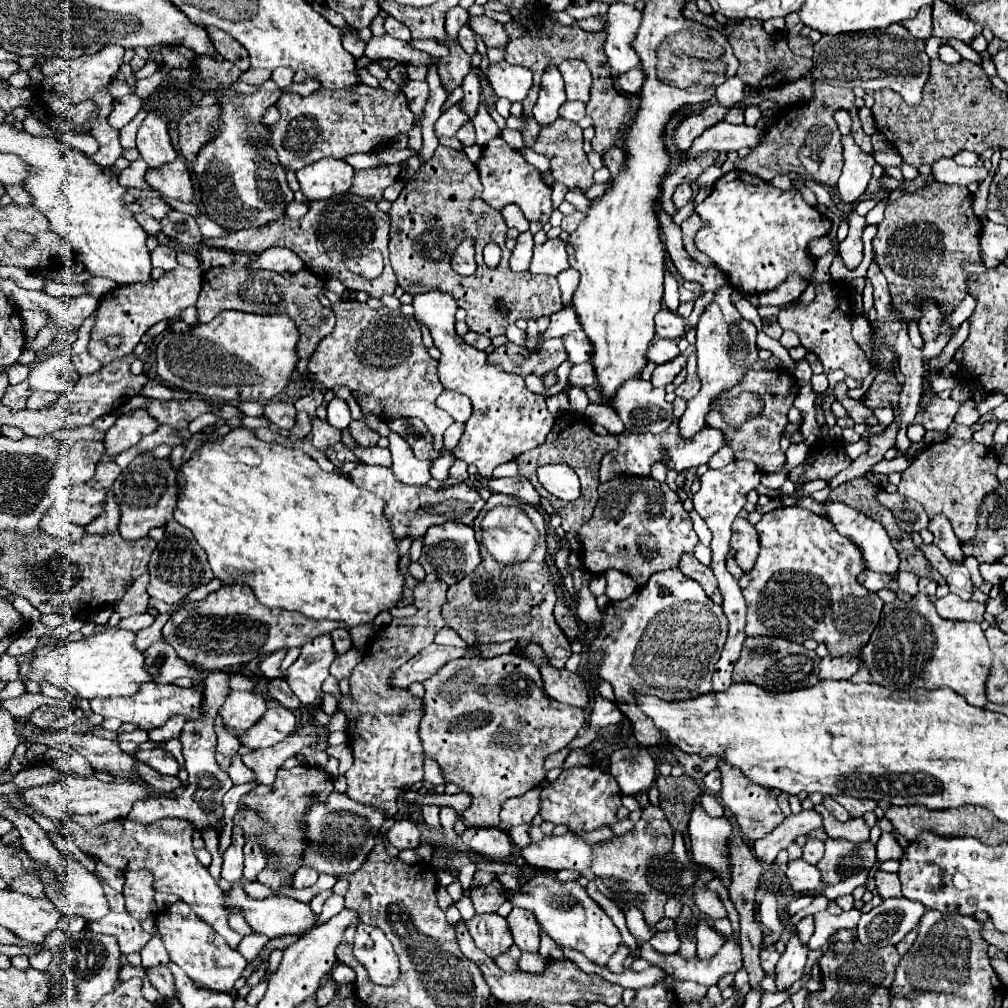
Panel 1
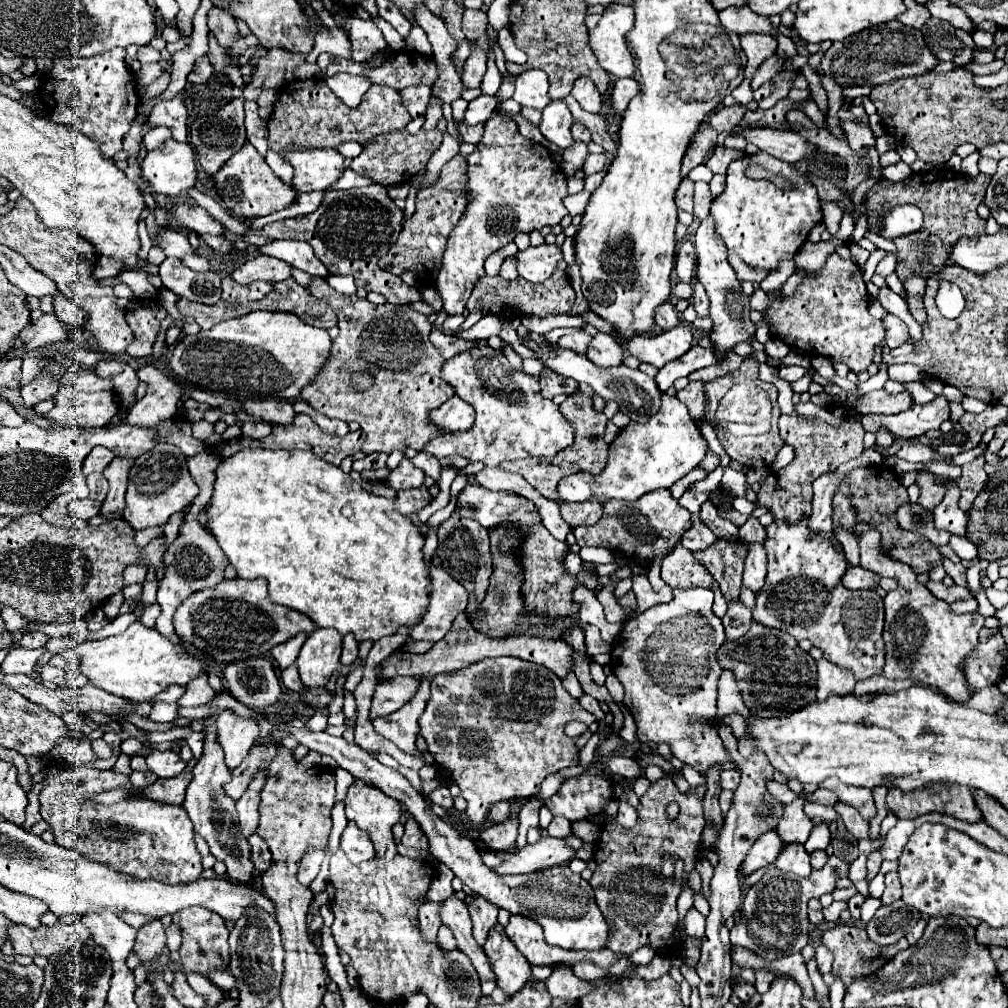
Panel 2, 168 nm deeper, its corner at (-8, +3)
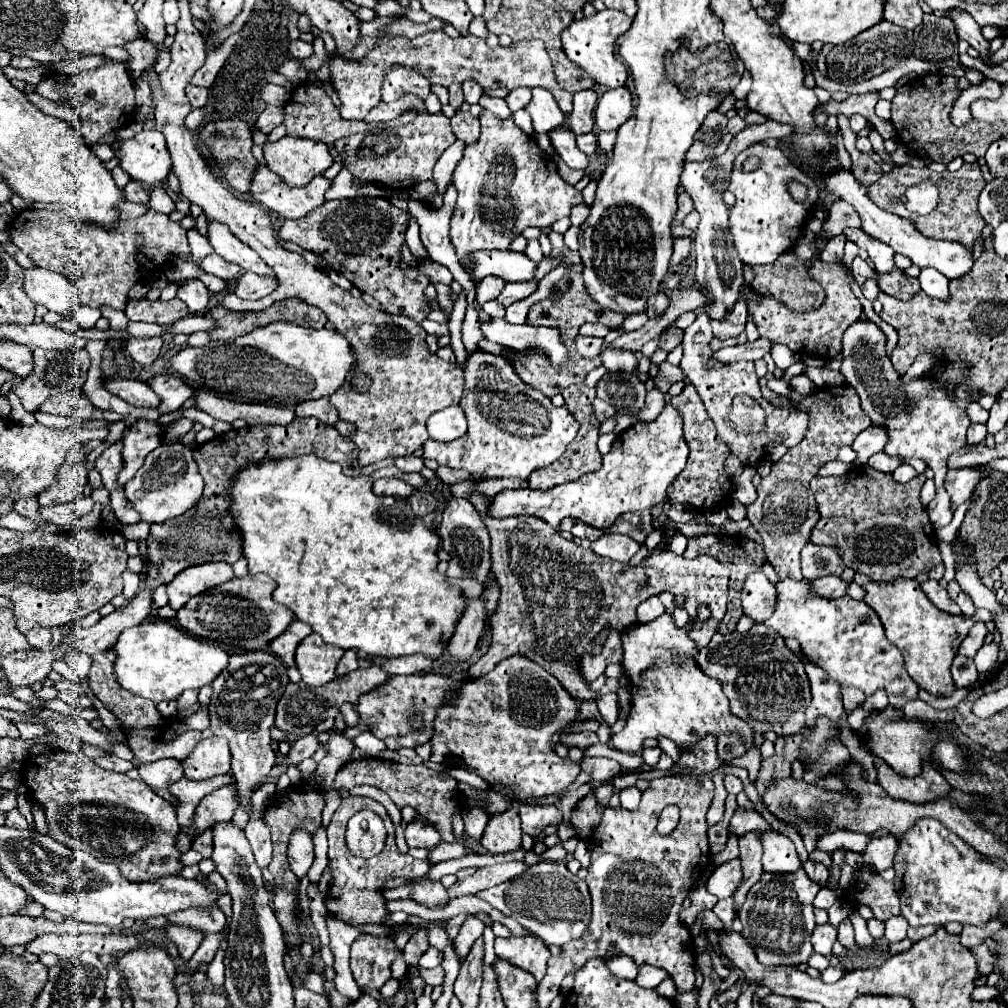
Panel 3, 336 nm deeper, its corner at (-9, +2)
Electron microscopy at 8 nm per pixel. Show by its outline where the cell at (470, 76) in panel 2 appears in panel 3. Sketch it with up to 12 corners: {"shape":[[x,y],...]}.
{"shape":[[464,81],[464,101],[478,103],[484,89],[476,81]]}

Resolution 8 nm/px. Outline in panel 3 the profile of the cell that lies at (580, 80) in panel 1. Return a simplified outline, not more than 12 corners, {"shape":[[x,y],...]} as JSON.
{"shape":[[594,89],[574,95],[574,109],[562,123],[574,135],[590,133],[598,95]]}

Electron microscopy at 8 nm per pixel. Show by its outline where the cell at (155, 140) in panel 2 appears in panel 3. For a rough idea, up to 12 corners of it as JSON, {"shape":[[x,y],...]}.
{"shape":[[194,109],[186,117],[186,127],[196,129],[204,123],[204,109]]}

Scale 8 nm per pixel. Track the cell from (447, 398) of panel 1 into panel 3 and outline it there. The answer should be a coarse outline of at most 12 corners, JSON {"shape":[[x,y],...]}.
{"shape":[[458,405],[436,411],[428,433],[436,441],[454,441],[466,433]]}

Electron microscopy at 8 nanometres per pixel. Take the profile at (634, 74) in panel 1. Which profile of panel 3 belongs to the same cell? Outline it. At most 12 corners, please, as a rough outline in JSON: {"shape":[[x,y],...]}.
{"shape":[[628,87],[606,91],[598,131],[616,131],[632,113]]}

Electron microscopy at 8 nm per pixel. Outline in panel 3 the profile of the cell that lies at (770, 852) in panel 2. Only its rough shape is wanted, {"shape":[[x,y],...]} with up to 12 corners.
{"shape":[[740,859],[716,867],[708,893],[728,899],[742,879]]}

